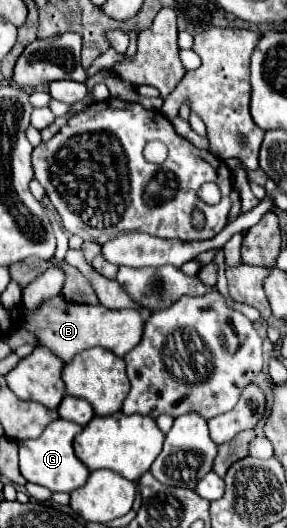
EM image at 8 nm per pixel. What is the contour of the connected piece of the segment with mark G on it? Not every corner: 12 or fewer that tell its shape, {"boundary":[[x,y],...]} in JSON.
{"boundary":[[58,419],[18,441],[30,483],[72,493],[90,477],[74,455],[82,425]]}

